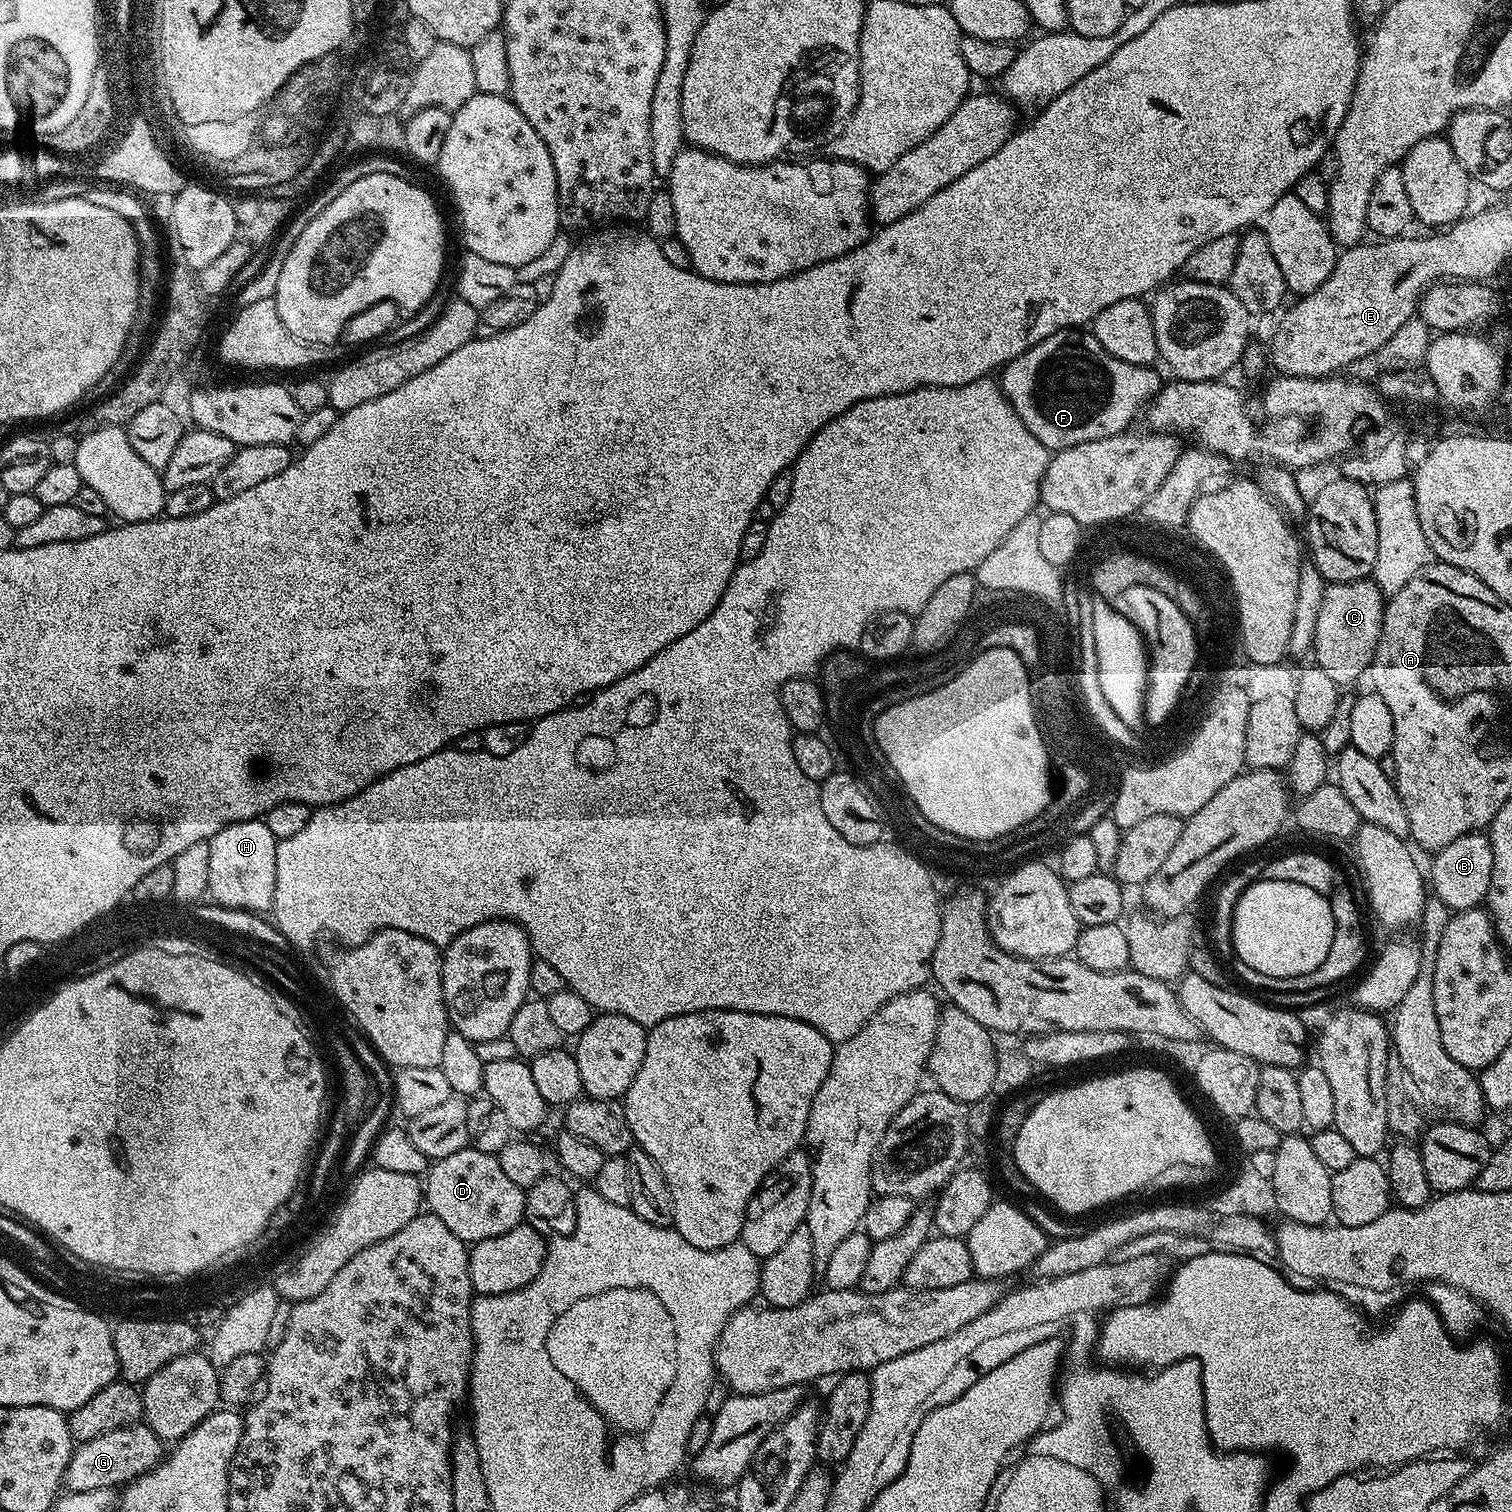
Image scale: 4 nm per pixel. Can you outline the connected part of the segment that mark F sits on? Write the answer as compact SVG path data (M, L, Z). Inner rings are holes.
M1067 328L1058 334L1050 334L1050 338L1038 342L1038 346L1026 350L1026 354L1022 354L1011 360L1010 363L1005 364L999 373L998 383L1000 389L1004 392L1004 397L1010 402L1010 406L1014 406L1014 410L1022 418L1022 422L1026 422L1030 434L1034 434L1034 438L1038 438L1038 442L1042 442L1042 446L1046 446L1049 450L1059 450L1070 446L1078 446L1082 442L1094 442L1098 438L1110 438L1116 436L1119 432L1129 431L1133 427L1132 419L1139 412L1141 415L1147 409L1150 401L1160 393L1162 379L1160 380L1159 374L1155 372L1156 370L1155 367L1147 364L1131 364L1130 362L1122 362L1122 358L1114 358L1100 345L1098 338L1092 335L1091 331Z

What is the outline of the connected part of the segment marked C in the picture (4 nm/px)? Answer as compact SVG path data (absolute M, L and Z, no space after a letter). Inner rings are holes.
M1371 578L1325 587L1311 655L1316 656L1314 664L1326 670L1339 686L1354 683L1363 672L1365 675L1371 669L1384 621L1385 603L1384 593Z

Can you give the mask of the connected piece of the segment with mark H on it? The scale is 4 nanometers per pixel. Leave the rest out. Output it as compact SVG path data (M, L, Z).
M263 819L234 822L218 830L207 843L210 846L208 896L222 909L241 908L257 914L267 913L274 902L278 842Z

